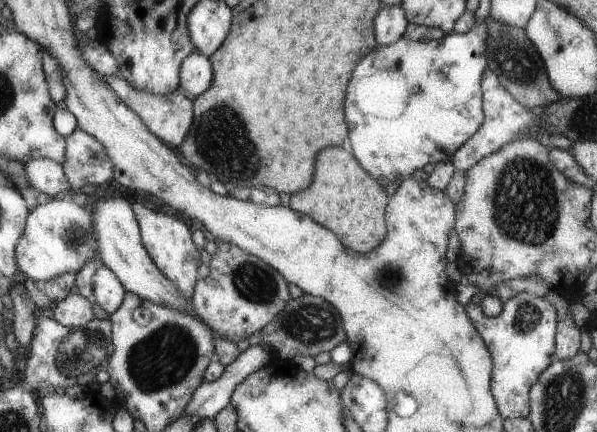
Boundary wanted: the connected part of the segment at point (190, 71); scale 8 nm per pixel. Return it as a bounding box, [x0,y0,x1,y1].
[179,51,212,96]

